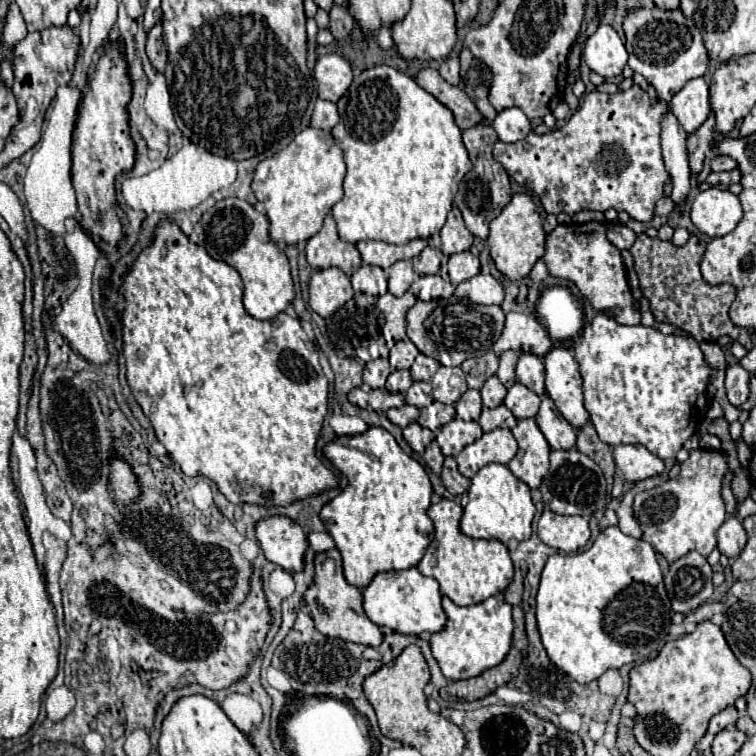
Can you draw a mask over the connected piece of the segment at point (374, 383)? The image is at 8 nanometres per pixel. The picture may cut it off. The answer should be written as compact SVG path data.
M377 358L377 360L371 360L371 362L365 364L363 382L369 384L371 388L383 388L389 374L391 374L389 360L387 358Z

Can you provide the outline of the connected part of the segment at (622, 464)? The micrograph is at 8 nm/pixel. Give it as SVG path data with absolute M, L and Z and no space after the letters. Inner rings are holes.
M641 444L615 446L615 464L629 482L639 482L663 472L663 460Z

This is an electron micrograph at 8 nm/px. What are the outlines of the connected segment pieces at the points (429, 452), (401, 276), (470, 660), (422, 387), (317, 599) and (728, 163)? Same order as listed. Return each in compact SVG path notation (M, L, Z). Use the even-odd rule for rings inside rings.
M431 442L423 454L423 460L425 464L439 476L441 474L441 466L443 466L443 454L441 454L441 448L437 446L437 442Z
M399 260L389 268L389 292L393 296L403 296L415 280L411 260Z
M445 596L443 610L447 614L447 622L441 632L431 634L429 646L447 680L463 680L477 676L483 670L493 668L505 660L511 648L513 620L511 606L503 600L503 596L491 596L485 602L473 606L457 606Z
M413 382L413 386L405 394L405 400L407 400L407 404L411 404L415 408L423 408L423 406L431 404L433 402L431 384L429 382Z
M331 548L327 552L319 552L313 558L315 562L315 578L313 584L303 594L303 602L311 610L311 618L317 626L317 630L331 638L341 638L355 644L365 646L379 646L383 640L383 634L377 624L373 624L365 612L363 612L363 594L359 588L347 584L341 568L341 554L337 548Z
M715 156L711 160L711 170L713 172L723 172L723 170L735 170L737 168L737 162L727 158L727 156Z

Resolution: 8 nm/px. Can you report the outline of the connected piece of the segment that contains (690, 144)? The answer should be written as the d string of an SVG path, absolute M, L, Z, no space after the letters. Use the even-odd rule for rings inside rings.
M711 112L709 118L701 124L699 130L695 130L693 134L689 134L687 138L687 150L689 150L689 166L691 166L691 172L697 174L701 172L703 168L703 160L707 156L707 152L711 150L711 142L715 138L715 114Z

